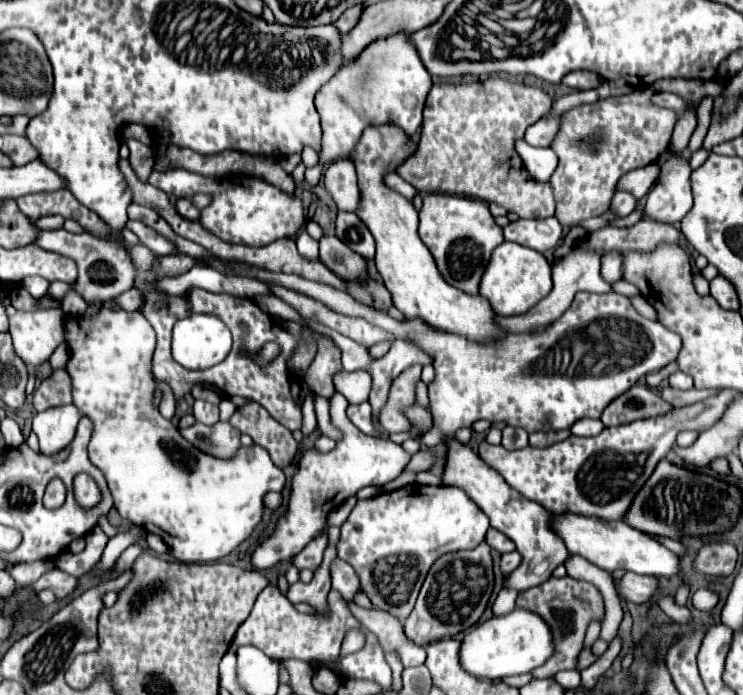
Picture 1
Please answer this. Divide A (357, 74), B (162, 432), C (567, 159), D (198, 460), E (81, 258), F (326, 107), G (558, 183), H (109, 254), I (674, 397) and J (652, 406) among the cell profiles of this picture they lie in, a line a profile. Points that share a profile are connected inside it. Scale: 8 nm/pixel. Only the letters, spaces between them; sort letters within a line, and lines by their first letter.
A F
B D
C G
E H
I
J

